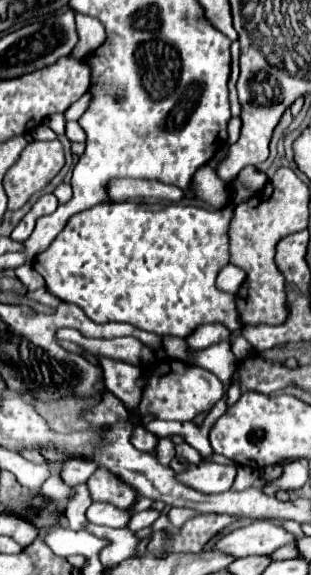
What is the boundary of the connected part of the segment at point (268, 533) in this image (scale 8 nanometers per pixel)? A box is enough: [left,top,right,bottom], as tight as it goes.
[212,521,294,559]

